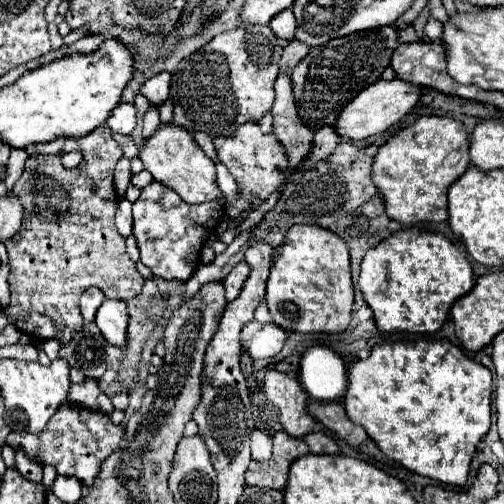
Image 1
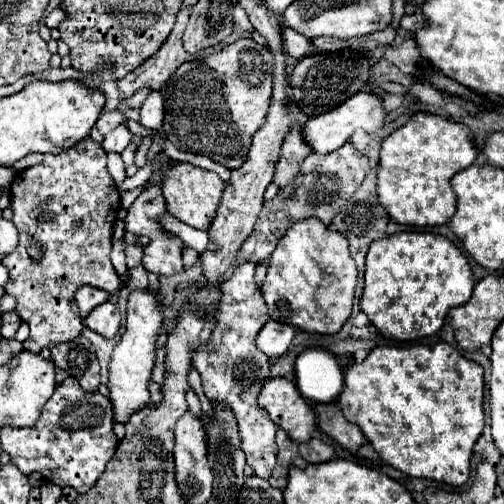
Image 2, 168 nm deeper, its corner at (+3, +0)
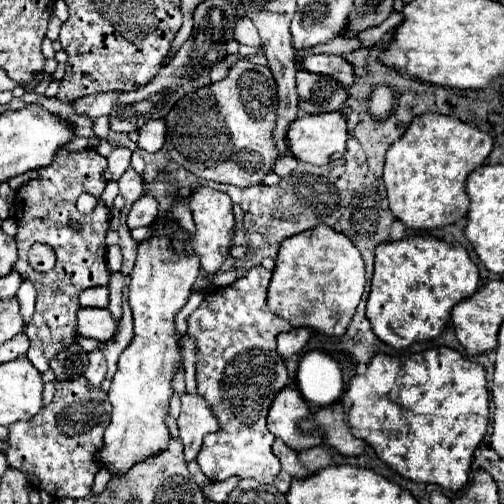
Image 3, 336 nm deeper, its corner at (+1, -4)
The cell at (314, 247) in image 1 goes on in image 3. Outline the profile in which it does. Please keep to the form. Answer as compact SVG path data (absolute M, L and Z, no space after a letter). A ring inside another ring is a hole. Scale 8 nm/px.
M314 226L312 230L294 234L282 242L268 288L268 308L276 316L286 318L292 326L308 326L328 336L342 336L362 298L364 282L364 262L354 242L328 226Z

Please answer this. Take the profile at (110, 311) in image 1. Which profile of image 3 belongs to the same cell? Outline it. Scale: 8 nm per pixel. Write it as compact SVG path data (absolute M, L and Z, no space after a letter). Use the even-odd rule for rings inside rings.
M80 308L78 310L78 334L106 342L114 336L116 324L106 308Z

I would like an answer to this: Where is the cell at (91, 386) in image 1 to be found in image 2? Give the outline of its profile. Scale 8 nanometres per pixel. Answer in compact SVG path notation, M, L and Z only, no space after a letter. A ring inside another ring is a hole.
M96 360L90 364L90 368L86 370L86 374L80 378L80 386L86 392L90 392L90 394L98 392L98 386L100 386L100 366L98 366Z

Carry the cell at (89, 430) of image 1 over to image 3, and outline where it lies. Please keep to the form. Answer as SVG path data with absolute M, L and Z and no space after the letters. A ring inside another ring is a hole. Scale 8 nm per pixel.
M80 376L78 380L56 382L54 400L44 406L32 420L14 422L8 426L10 468L20 470L30 484L44 490L52 498L86 498L90 496L94 476L98 466L92 454L102 448L102 434L110 422L112 406L102 388L90 386L90 382Z

